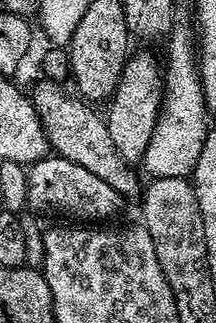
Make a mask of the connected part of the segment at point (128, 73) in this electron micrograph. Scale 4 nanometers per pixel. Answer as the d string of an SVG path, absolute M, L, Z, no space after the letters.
M131 53L127 57L124 68L120 72L120 80L116 84L109 99L110 111L105 111L106 127L112 132L112 144L116 144L116 152L124 156L131 164L143 161L145 150L152 140L153 130L157 126L159 111L164 97L164 70L150 54Z

